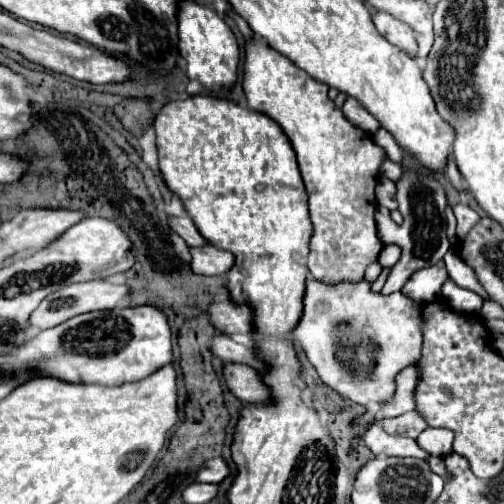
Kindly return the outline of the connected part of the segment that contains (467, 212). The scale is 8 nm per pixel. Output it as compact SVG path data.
M457 204L453 210L455 210L455 216L457 216L457 236L465 236L477 224L479 214L465 204Z

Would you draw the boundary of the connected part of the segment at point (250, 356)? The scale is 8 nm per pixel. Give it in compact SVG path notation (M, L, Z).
M219 334L215 340L211 340L211 350L215 352L217 358L221 358L223 362L239 362L239 364L249 364L259 372L265 372L269 366L263 364L263 360L259 360L255 356L253 348L241 346L237 342L233 342L229 336Z

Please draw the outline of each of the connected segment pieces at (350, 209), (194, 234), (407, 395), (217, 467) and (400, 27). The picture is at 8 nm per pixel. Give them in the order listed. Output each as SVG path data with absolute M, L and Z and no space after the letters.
M257 34L245 38L245 66L243 66L243 90L247 94L249 108L271 116L283 132L289 136L297 154L299 170L309 194L309 218L313 234L309 240L309 272L317 280L361 280L365 268L379 256L383 242L377 236L375 226L375 186L379 180L379 166L385 158L385 150L379 148L371 134L353 126L333 100L327 96L329 86L311 78L305 70L295 66L287 56L277 52Z
M183 216L183 218L169 218L169 226L191 246L205 246L207 240L199 234L199 230L195 228L193 220L189 216Z
M409 366L403 372L399 372L395 400L389 400L387 404L383 404L381 410L375 414L375 420L401 416L413 410L415 408L415 388L417 388L415 384L419 384L419 376L421 376L421 368L417 366Z
M213 458L199 470L197 480L199 482L215 482L215 484L219 484L229 476L229 472L231 472L231 468L223 458Z
M375 12L373 14L373 22L377 26L377 30L395 46L399 46L401 50L409 52L411 56L417 52L417 44L415 44L415 34L411 30L409 24L397 20L395 16L391 16L389 12Z

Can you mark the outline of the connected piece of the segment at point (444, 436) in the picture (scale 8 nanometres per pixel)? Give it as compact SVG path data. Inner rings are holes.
M427 428L419 434L417 444L433 456L445 456L453 450L453 432L447 428Z

